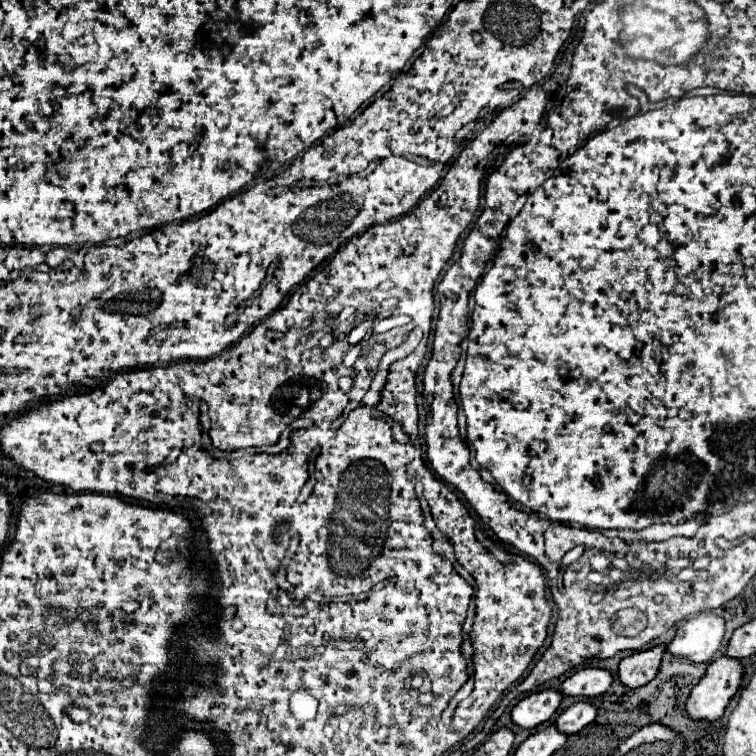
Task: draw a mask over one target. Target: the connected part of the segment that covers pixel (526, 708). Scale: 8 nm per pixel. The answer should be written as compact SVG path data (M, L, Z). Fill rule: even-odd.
M544 690L522 698L512 708L512 722L520 728L536 728L546 722L562 702L562 694L558 690Z

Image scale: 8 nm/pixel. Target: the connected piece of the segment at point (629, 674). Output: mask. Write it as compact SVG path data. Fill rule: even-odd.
M654 646L650 650L642 650L624 658L618 666L618 680L628 688L640 688L648 684L658 672L664 650L664 646Z

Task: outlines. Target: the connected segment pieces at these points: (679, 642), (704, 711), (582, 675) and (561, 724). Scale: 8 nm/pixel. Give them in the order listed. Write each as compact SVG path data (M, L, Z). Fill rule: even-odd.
M712 612L694 614L678 626L676 636L668 646L668 652L674 658L684 658L694 664L710 662L714 652L720 648L722 636L724 618Z
M720 656L714 660L704 678L692 688L686 700L686 712L692 720L714 722L722 718L730 698L742 684L742 664L740 660L732 660Z
M582 668L566 678L560 686L564 696L600 696L612 684L612 674L602 668Z
M578 702L572 704L570 708L566 708L554 722L554 726L558 728L558 732L570 736L580 732L584 726L588 726L592 720L596 718L596 708L588 702Z

